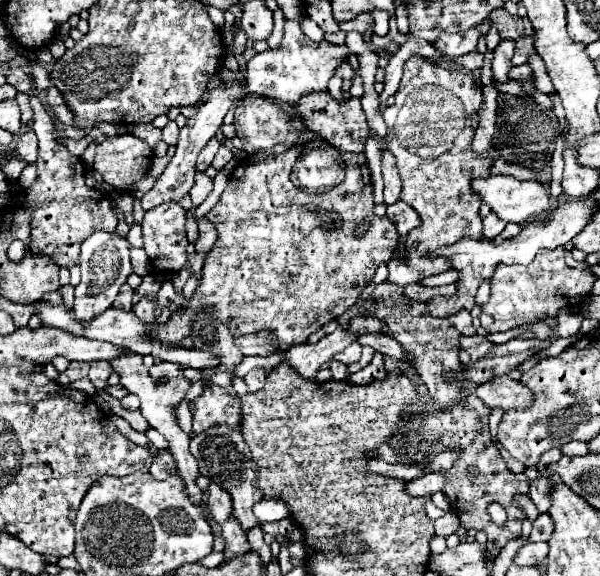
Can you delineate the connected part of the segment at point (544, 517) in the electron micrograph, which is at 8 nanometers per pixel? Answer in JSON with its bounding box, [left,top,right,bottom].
[530,514,554,542]

